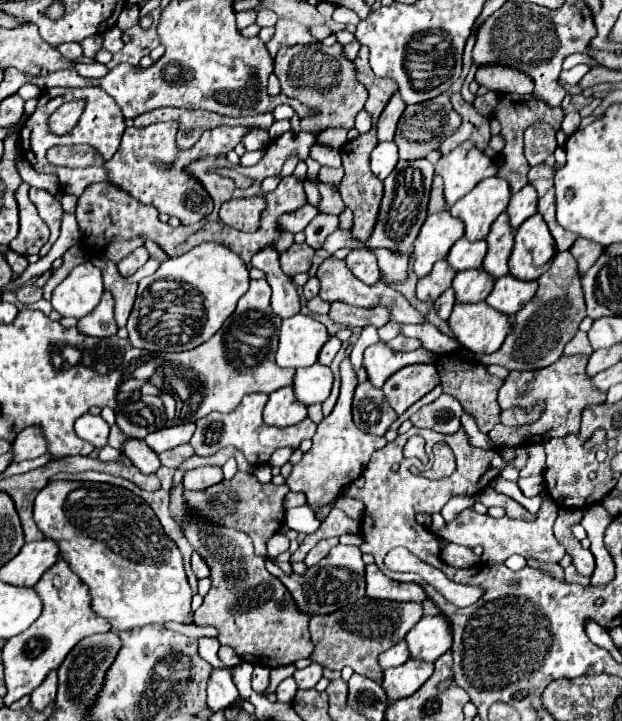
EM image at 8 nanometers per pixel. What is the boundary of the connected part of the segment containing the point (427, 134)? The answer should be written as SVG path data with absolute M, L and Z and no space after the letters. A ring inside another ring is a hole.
M442 93L430 101L424 101L420 105L408 105L404 115L398 121L396 127L396 135L394 135L394 143L398 147L398 155L404 161L414 161L414 159L422 159L426 157L430 151L438 149L440 143L450 137L458 127L460 127L462 119L460 115L454 111L452 103L450 103L450 95Z

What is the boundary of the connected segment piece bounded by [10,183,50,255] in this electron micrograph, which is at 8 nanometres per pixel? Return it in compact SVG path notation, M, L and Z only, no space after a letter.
M22 183L16 189L16 201L20 207L20 233L10 243L10 249L20 255L36 255L49 238L50 231L46 223L40 219L36 207L28 199L28 183Z

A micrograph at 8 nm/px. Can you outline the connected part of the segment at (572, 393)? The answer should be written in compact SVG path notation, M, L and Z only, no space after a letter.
M562 355L556 363L538 371L512 371L498 393L498 405L502 409L510 409L510 407L532 407L538 401L544 401L546 411L536 423L522 427L506 427L498 423L488 433L492 443L496 447L520 447L524 445L524 441L542 441L552 437L564 437L568 433L578 433L580 411L586 405L598 405L606 401L606 393L596 391L596 387L592 387L592 379L586 375L586 363L588 355L574 355L574 357Z

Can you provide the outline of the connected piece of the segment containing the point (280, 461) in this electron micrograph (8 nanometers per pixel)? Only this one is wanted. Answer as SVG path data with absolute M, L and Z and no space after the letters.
M282 447L282 449L276 449L274 453L272 453L272 457L270 457L270 461L268 461L268 465L270 467L282 467L288 459L290 459L290 453L292 453L294 449L290 449L290 447Z

